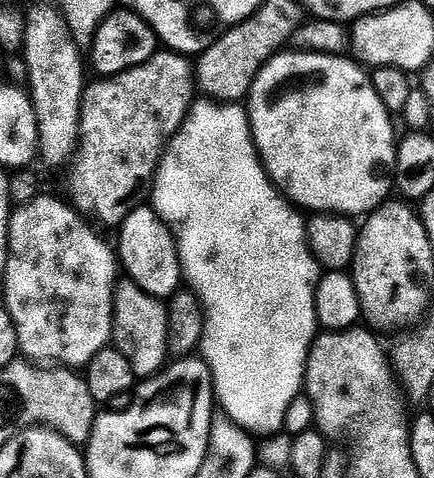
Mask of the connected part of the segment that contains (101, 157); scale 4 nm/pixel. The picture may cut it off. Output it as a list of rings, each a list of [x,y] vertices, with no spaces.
[[[159,50],[155,52],[152,58],[148,58],[148,62],[144,62],[140,66],[136,66],[127,72],[122,72],[118,76],[95,79],[95,84],[93,81],[93,83],[87,87],[85,94],[82,95],[82,121],[78,126],[77,147],[68,164],[68,166],[70,166],[70,173],[66,176],[66,192],[70,195],[70,197],[68,197],[69,203],[73,205],[83,217],[89,218],[91,221],[99,220],[100,223],[107,224],[111,230],[114,230],[126,221],[128,214],[132,214],[134,208],[143,207],[143,205],[147,203],[154,186],[154,178],[158,175],[158,167],[162,161],[162,156],[166,153],[166,148],[170,145],[170,140],[182,128],[182,124],[186,120],[186,113],[189,112],[192,107],[190,95],[195,95],[196,92],[195,78],[195,71],[192,69],[191,61],[187,59],[187,57],[179,56],[178,53],[169,50]]]

